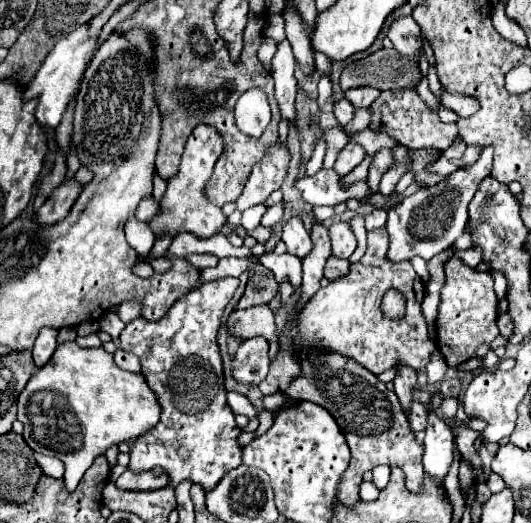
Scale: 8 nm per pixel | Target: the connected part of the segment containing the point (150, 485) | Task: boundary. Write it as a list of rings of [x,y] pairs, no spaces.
[[[153,468],[147,472],[123,472],[115,484],[123,490],[157,490],[167,486],[167,474],[161,468]]]

